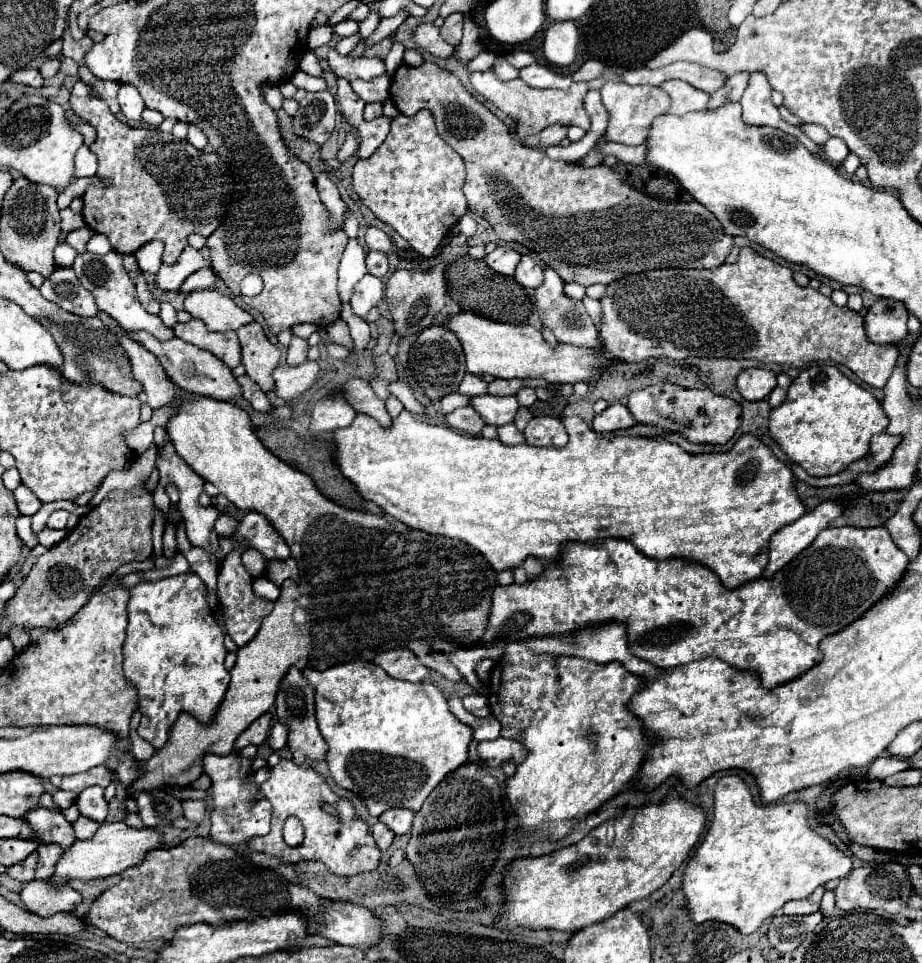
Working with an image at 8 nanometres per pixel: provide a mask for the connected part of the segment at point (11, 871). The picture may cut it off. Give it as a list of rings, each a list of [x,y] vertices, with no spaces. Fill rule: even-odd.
[[[32,852],[24,862],[16,864],[16,866],[10,866],[8,868],[8,876],[14,878],[14,880],[20,880],[20,882],[30,882],[30,880],[34,880],[36,862],[38,862],[38,854]]]

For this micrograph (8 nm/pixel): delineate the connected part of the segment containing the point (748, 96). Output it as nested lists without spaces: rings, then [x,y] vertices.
[[[754,72],[750,76],[750,84],[740,100],[742,104],[742,122],[748,126],[774,126],[780,128],[792,136],[796,136],[798,140],[814,155],[818,155],[818,146],[813,143],[807,136],[798,128],[788,124],[786,120],[780,118],[778,108],[772,104],[770,100],[770,84],[768,78],[760,72]]]

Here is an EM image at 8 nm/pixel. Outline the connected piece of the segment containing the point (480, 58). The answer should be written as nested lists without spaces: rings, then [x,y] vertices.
[[[482,50],[482,52],[468,64],[468,70],[470,70],[470,72],[474,72],[474,70],[490,70],[492,64],[496,62],[496,58],[498,58],[496,54]]]

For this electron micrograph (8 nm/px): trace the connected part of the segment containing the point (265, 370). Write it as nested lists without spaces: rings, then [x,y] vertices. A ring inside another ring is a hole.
[[[250,322],[236,332],[242,346],[242,364],[246,366],[246,374],[256,380],[264,392],[274,390],[272,370],[280,362],[280,350],[266,338],[258,322]]]

